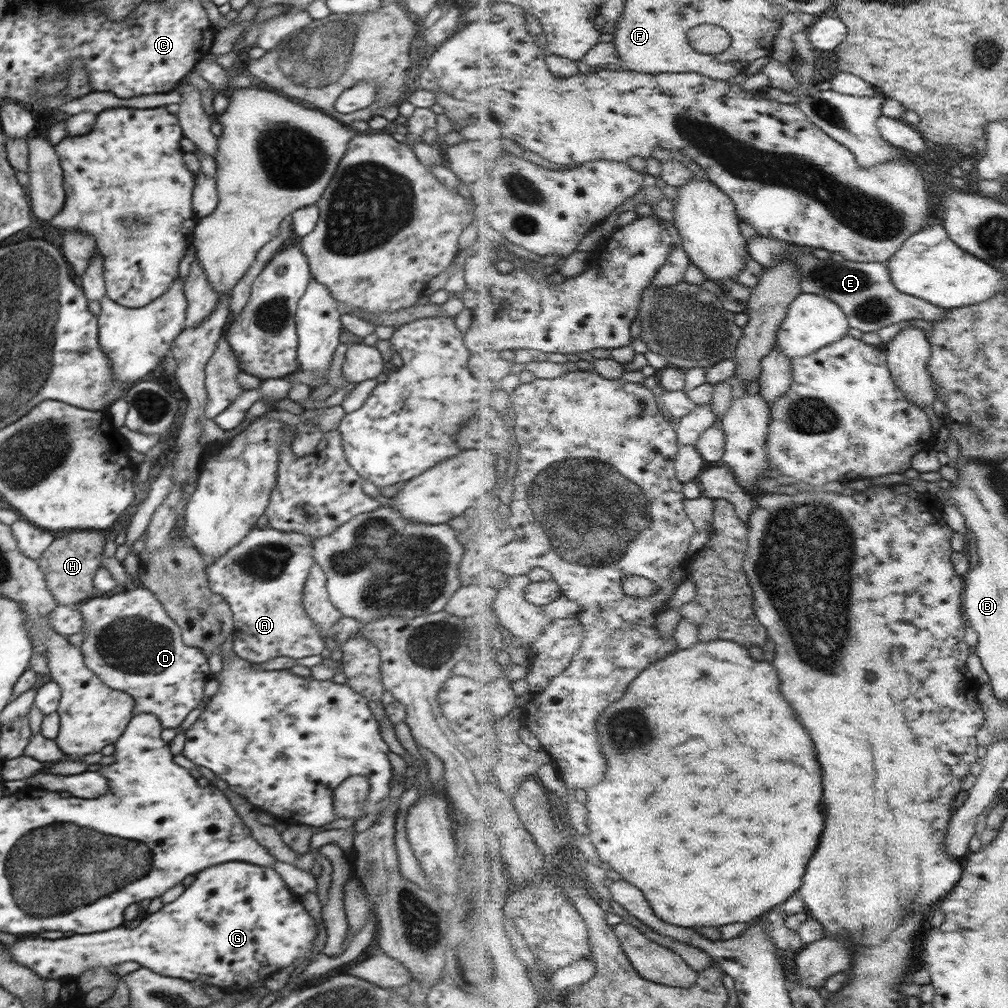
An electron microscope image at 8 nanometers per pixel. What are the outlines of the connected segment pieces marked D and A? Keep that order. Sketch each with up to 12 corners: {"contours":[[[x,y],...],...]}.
{"contours":[[[154,592],[76,602],[80,651],[138,714],[180,727],[215,674]],[[255,525],[207,560],[248,663],[316,656],[300,532]]]}

